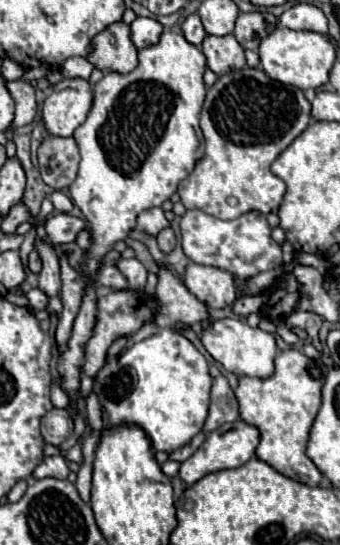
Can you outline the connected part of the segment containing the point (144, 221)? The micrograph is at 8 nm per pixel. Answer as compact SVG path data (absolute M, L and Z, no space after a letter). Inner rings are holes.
M149 208L149 210L145 210L145 212L141 212L137 216L137 226L135 228L139 232L157 236L163 228L169 228L169 220L165 218L165 214L163 214L161 208Z

